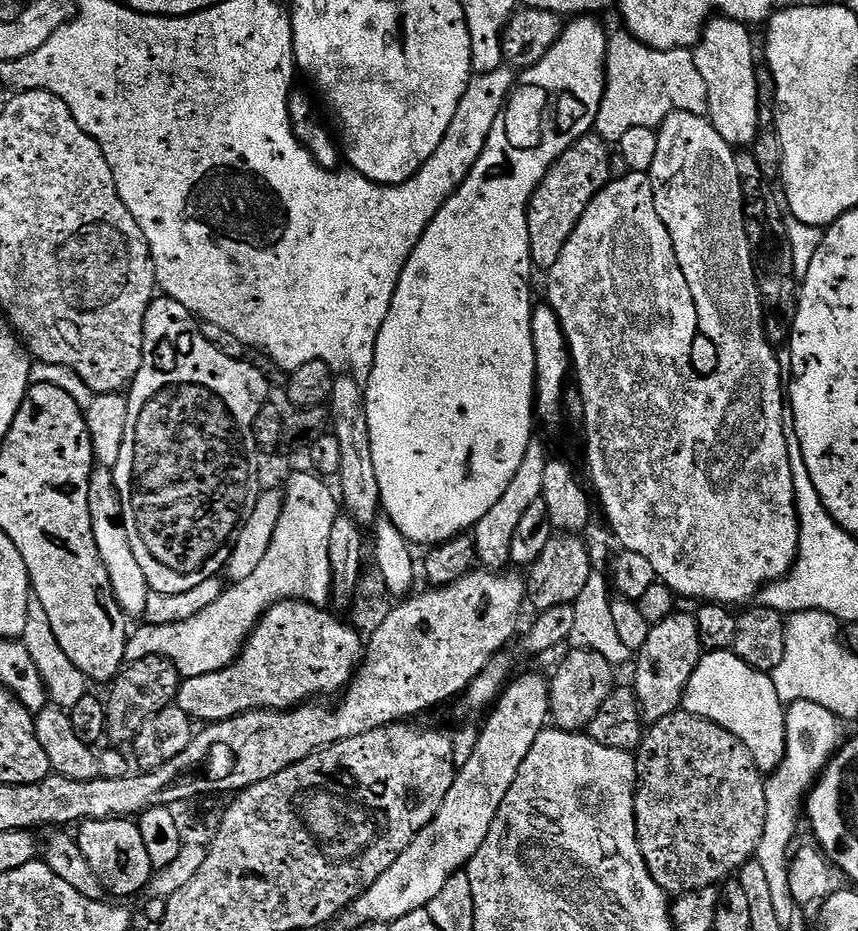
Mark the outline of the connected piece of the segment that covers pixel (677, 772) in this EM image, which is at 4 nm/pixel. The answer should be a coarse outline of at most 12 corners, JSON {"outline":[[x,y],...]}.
{"outline":[[677,710],[643,733],[636,833],[663,892],[756,855],[761,765]]}

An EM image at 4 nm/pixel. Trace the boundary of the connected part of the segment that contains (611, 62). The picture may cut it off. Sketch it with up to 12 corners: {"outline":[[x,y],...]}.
{"outline":[[608,40],[596,134],[707,115],[691,49]]}

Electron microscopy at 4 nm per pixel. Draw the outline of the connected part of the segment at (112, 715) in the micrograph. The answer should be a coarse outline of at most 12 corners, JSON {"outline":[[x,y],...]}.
{"outline":[[129,663],[106,700],[111,743],[131,745],[175,705],[178,669]]}

